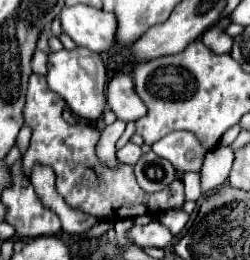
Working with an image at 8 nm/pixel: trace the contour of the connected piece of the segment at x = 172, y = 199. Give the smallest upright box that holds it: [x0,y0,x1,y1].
[22,75,184,221]

